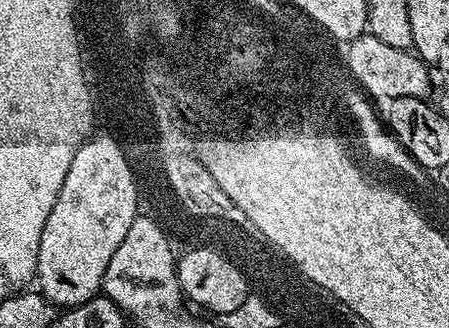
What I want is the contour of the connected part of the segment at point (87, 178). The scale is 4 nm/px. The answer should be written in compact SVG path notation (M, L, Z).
M95 134L78 148L76 157L72 157L72 165L68 165L64 185L60 185L56 205L52 205L48 221L44 221L44 233L40 233L36 287L58 309L78 307L102 291L108 261L112 261L116 249L120 249L120 241L124 241L128 229L132 229L132 221L137 218L134 213L134 187L122 160L123 144L117 138L114 140L113 134L107 134Z

